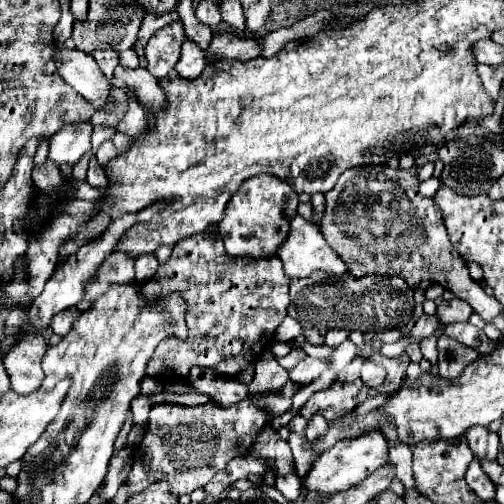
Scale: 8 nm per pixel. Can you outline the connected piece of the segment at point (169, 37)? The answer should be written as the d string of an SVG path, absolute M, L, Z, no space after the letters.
M180 19L158 29L146 45L148 71L154 77L166 77L180 59L180 45L186 41L184 25Z

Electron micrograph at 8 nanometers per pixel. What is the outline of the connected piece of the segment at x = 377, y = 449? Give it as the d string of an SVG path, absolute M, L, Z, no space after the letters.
M372 431L358 439L346 439L336 443L332 449L324 451L310 467L310 471L302 477L302 489L316 491L320 497L336 495L340 491L350 489L352 485L362 483L370 473L374 473L380 465L388 461L388 441L380 431Z

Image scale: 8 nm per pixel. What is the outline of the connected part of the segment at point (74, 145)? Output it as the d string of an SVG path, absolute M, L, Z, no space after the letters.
M76 123L76 125L66 125L56 133L56 137L50 137L50 159L58 165L62 163L78 163L88 151L92 149L92 123Z

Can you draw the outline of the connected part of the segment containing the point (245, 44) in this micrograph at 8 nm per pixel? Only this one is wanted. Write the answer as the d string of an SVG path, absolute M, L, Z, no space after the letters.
M218 31L218 33L214 33L212 45L206 53L208 53L208 63L212 63L212 53L222 55L224 59L248 61L248 59L254 59L260 55L260 45L258 45L258 39L238 37L230 31Z

